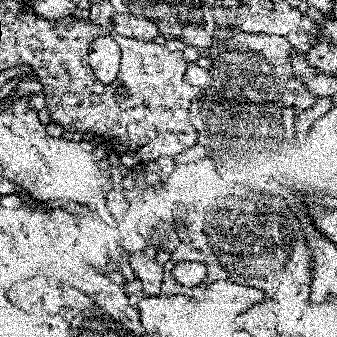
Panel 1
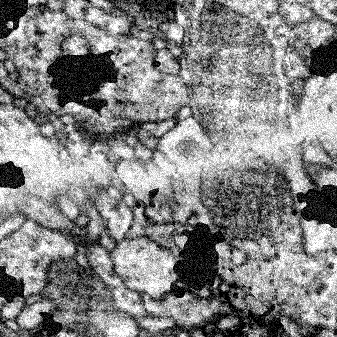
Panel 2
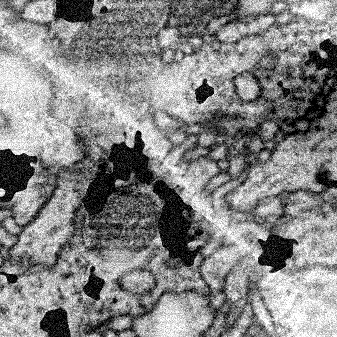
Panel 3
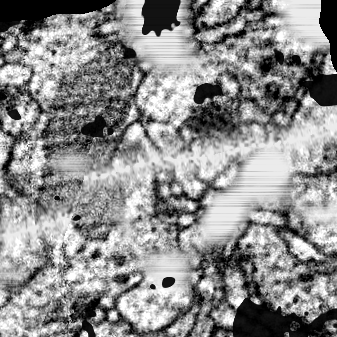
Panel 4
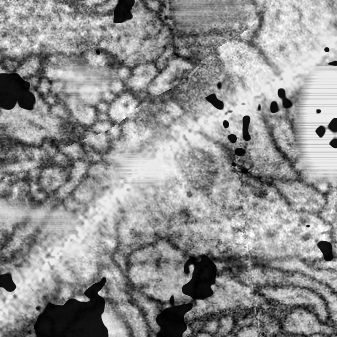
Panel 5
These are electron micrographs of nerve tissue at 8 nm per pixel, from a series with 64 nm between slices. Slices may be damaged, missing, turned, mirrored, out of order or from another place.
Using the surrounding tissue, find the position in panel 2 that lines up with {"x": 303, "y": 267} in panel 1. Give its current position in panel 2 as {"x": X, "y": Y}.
{"x": 298, "y": 232}

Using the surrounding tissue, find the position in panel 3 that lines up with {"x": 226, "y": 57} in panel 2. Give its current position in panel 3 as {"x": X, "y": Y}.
{"x": 113, "y": 57}

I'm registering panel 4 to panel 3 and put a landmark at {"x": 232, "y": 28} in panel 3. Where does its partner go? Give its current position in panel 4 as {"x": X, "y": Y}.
{"x": 208, "y": 29}

